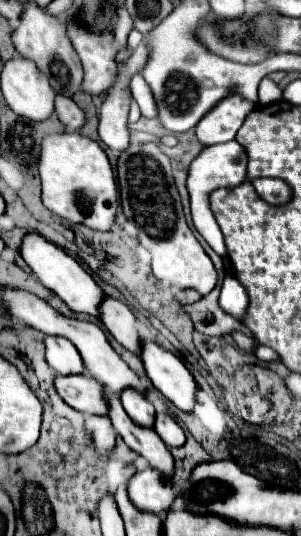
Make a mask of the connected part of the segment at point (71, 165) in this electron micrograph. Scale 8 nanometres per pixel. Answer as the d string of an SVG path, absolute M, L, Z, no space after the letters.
M79 132L47 136L41 144L39 174L43 184L43 204L51 212L99 232L109 232L115 226L121 194L107 154L97 142Z

